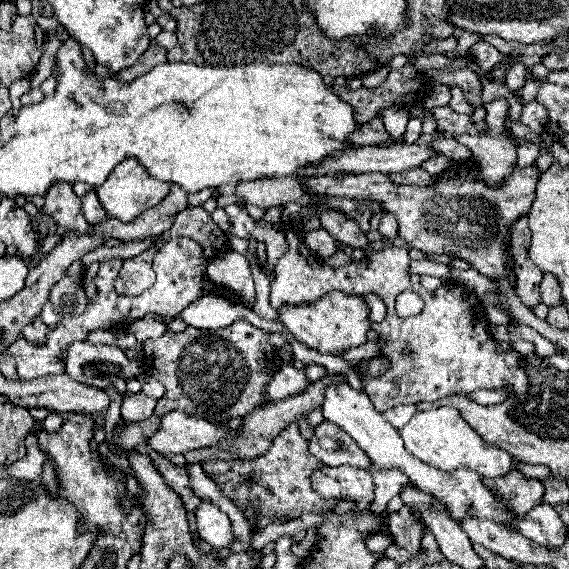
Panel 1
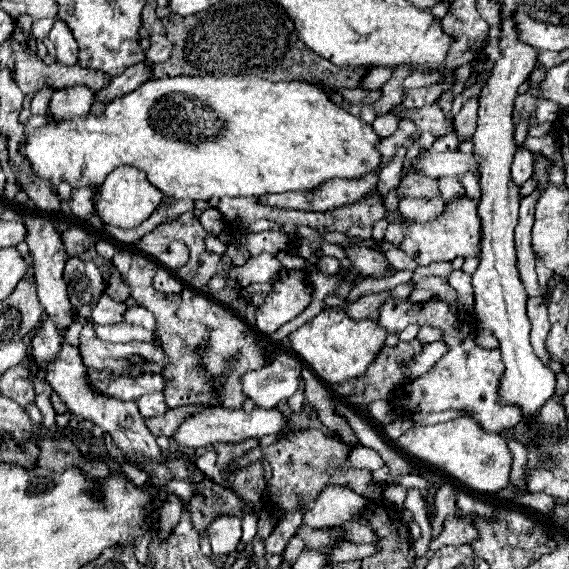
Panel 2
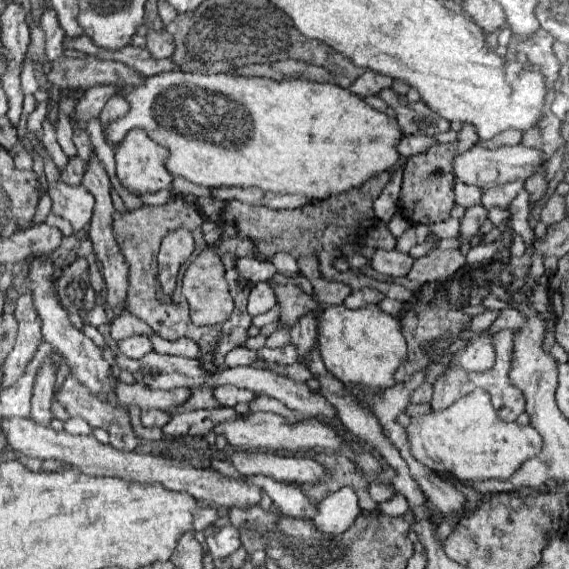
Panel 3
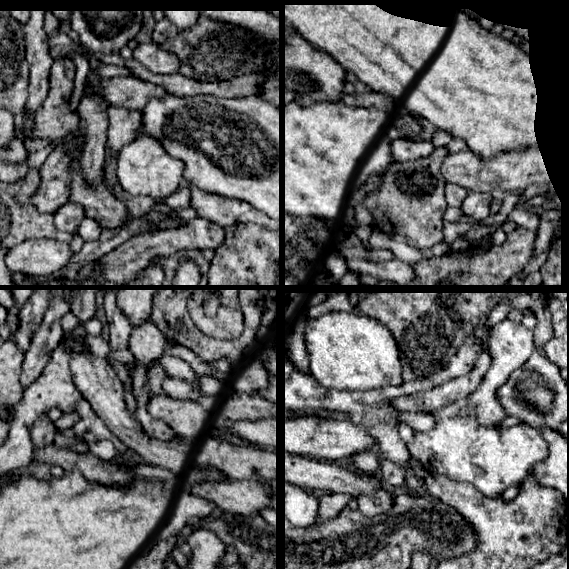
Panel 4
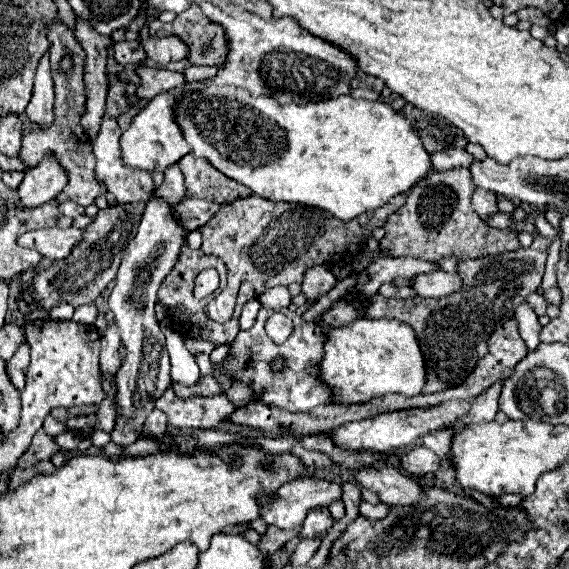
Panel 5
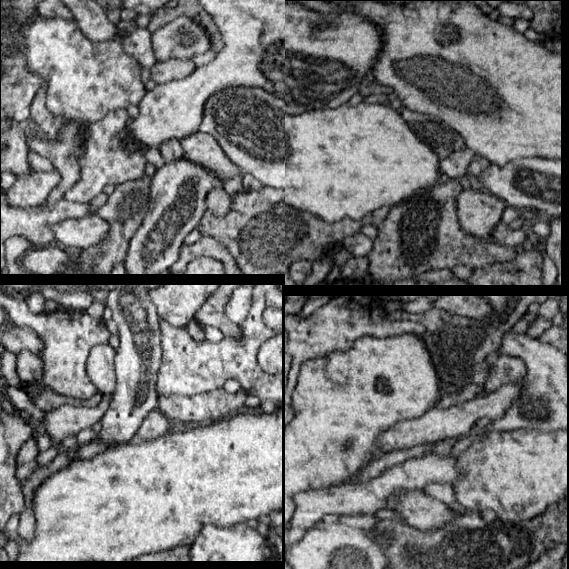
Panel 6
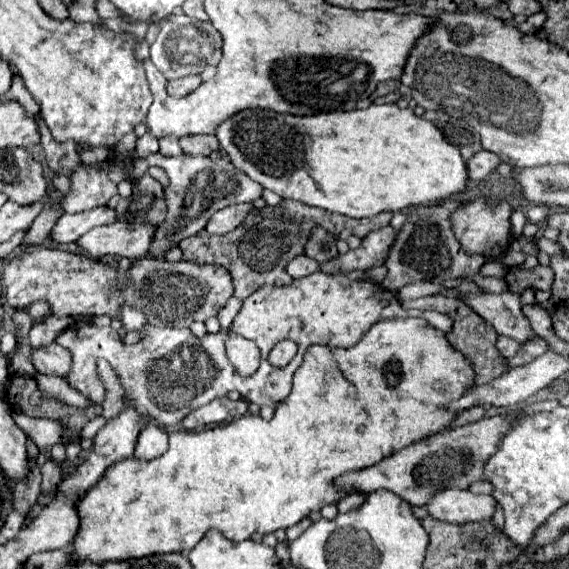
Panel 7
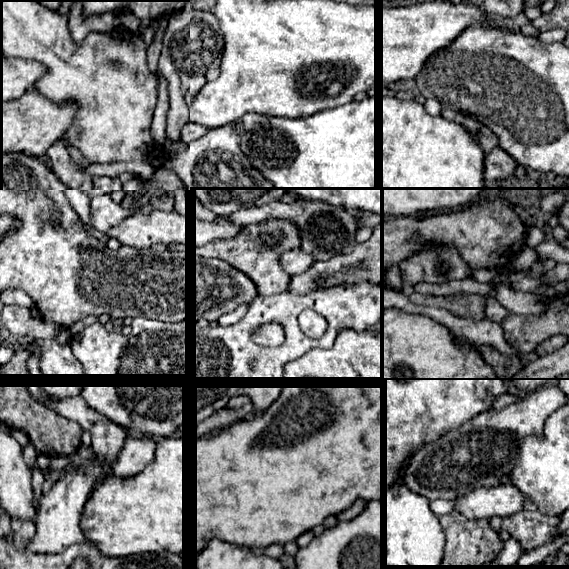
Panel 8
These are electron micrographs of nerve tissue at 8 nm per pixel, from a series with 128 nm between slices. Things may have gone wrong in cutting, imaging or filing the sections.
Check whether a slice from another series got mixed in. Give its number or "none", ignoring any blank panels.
none

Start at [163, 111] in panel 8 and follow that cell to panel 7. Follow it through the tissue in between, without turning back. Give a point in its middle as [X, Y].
[148, 144]

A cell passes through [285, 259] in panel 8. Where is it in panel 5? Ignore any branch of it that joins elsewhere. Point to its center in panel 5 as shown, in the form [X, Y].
[320, 280]

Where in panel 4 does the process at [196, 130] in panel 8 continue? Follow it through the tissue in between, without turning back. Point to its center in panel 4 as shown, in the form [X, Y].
[228, 212]

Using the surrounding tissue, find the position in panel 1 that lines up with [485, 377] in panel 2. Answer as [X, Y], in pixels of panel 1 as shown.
[493, 364]

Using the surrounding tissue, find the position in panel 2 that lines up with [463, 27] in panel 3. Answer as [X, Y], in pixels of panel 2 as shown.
[461, 31]

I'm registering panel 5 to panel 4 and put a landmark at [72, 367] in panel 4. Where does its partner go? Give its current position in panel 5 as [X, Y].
[71, 357]

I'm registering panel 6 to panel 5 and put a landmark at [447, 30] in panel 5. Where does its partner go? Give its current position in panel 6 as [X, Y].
[438, 31]

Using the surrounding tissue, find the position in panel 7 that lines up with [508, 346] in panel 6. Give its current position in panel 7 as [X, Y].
[510, 335]

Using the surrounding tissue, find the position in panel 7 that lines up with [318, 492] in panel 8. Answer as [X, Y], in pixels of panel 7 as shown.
[311, 484]

